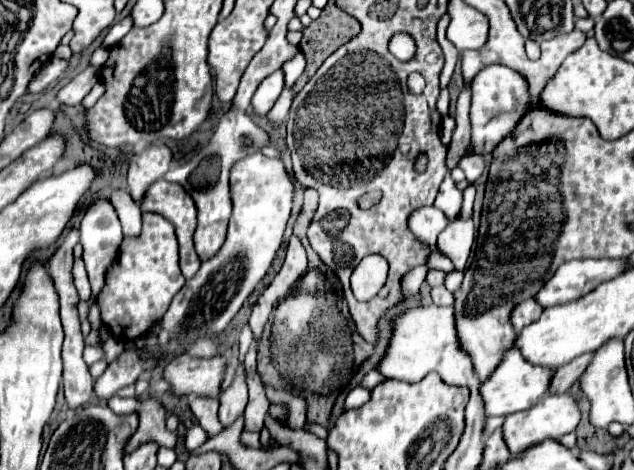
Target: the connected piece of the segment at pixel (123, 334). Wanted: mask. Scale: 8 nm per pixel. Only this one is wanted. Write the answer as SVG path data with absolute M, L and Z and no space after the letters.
M142 212L142 232L138 236L128 236L122 240L120 250L118 250L118 258L106 270L106 282L96 298L102 322L112 332L112 336L118 340L142 338L144 334L150 332L152 324L160 316L164 316L170 300L180 292L180 288L184 284L186 284L186 278L182 276L180 264L178 264L178 238L176 238L174 226L160 214Z

